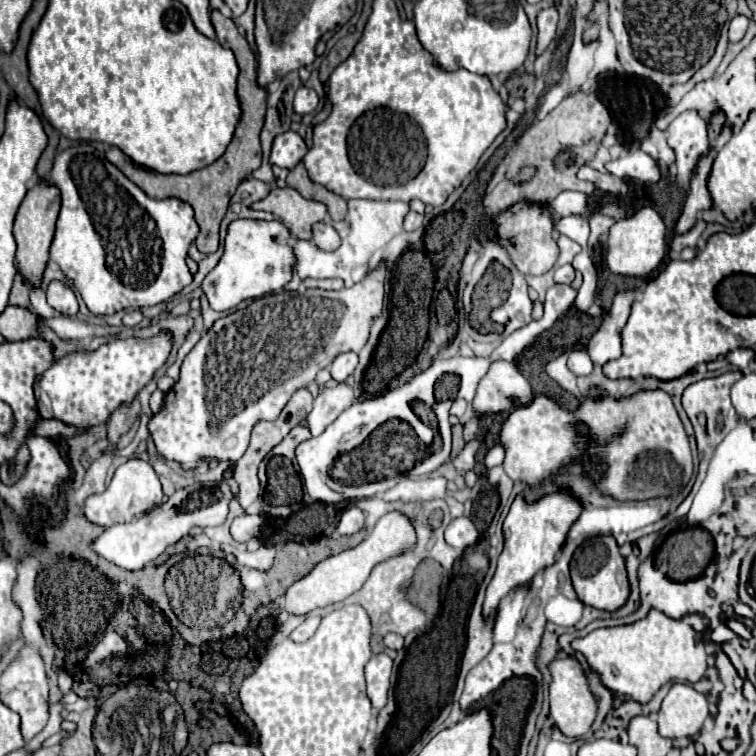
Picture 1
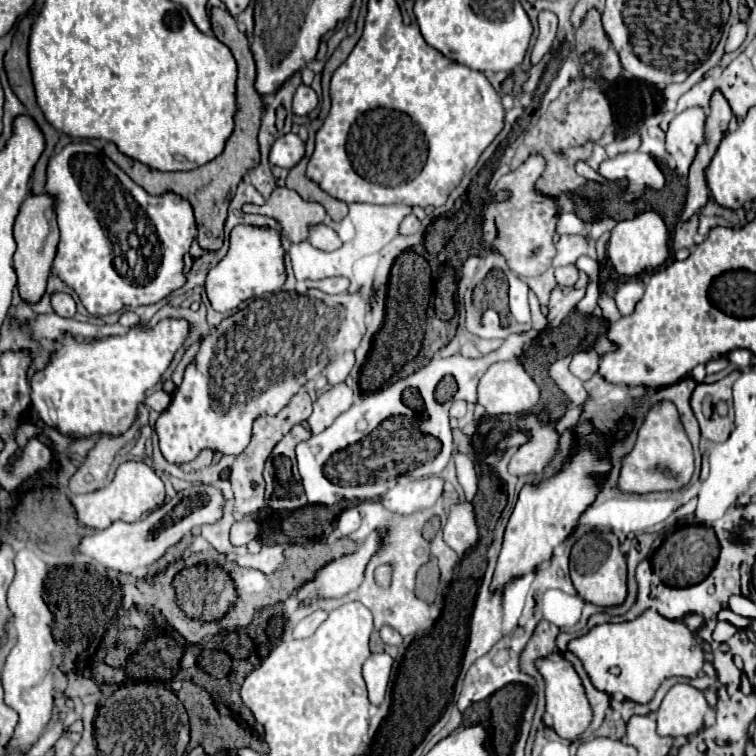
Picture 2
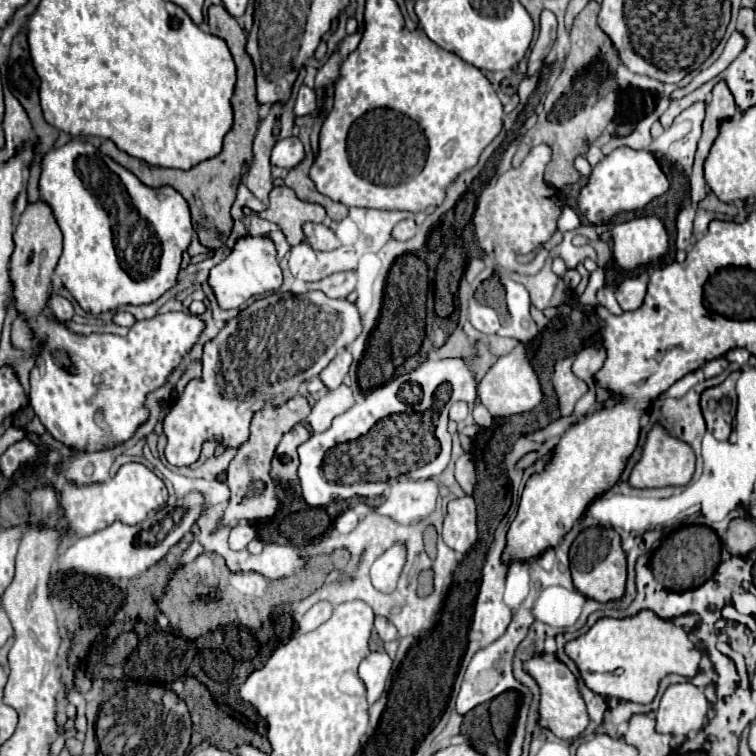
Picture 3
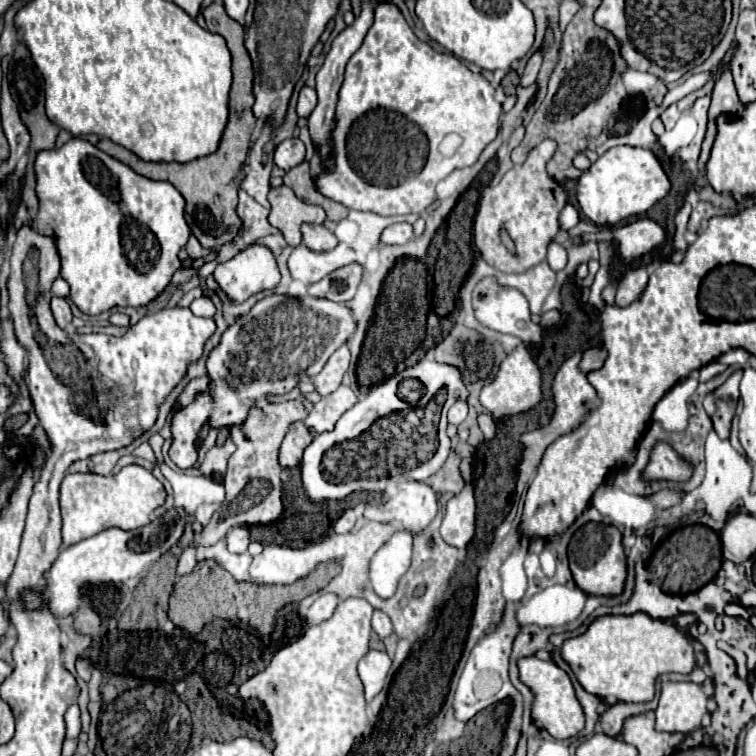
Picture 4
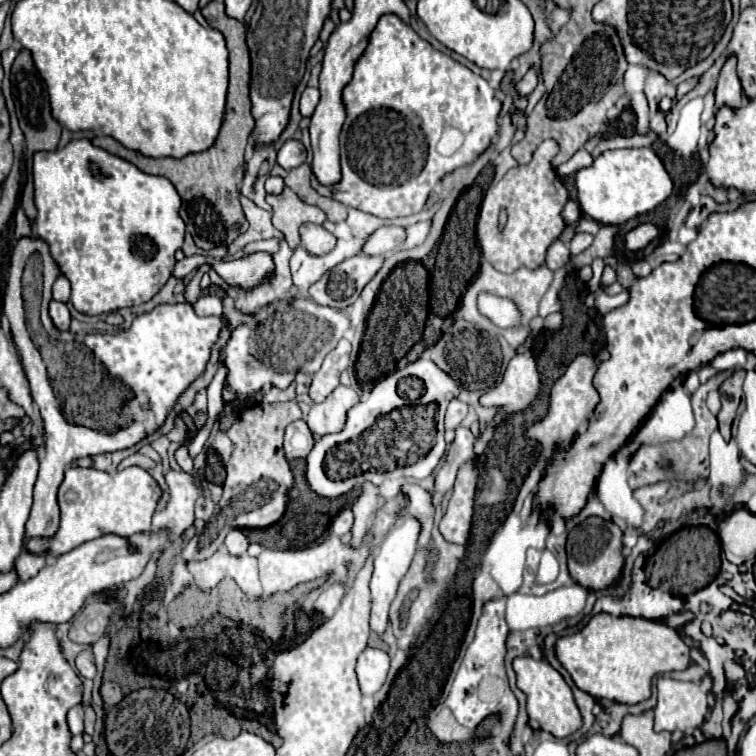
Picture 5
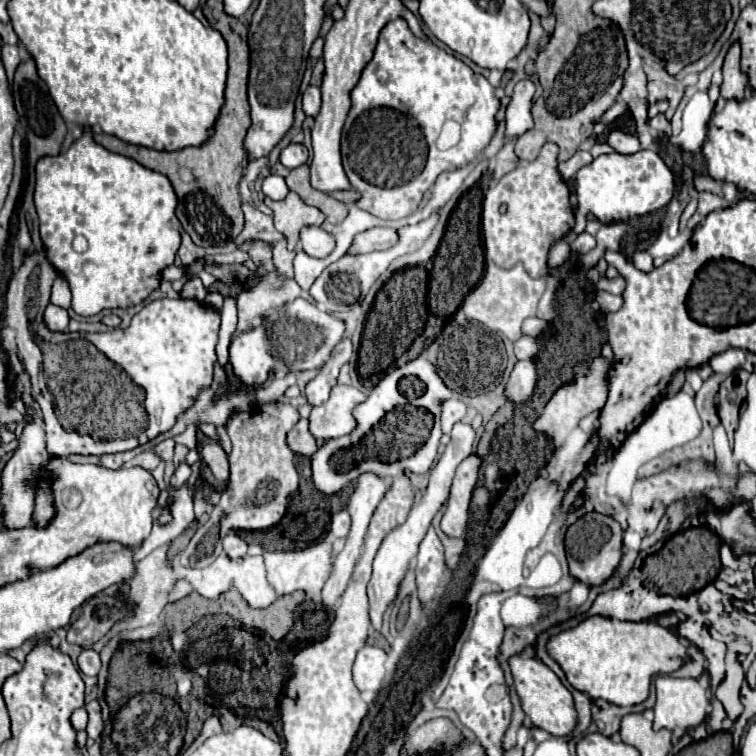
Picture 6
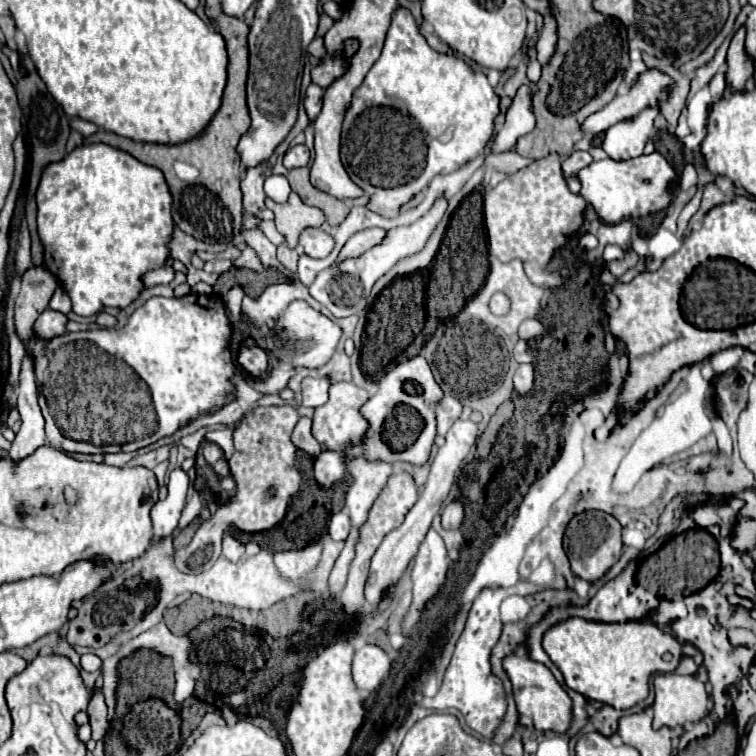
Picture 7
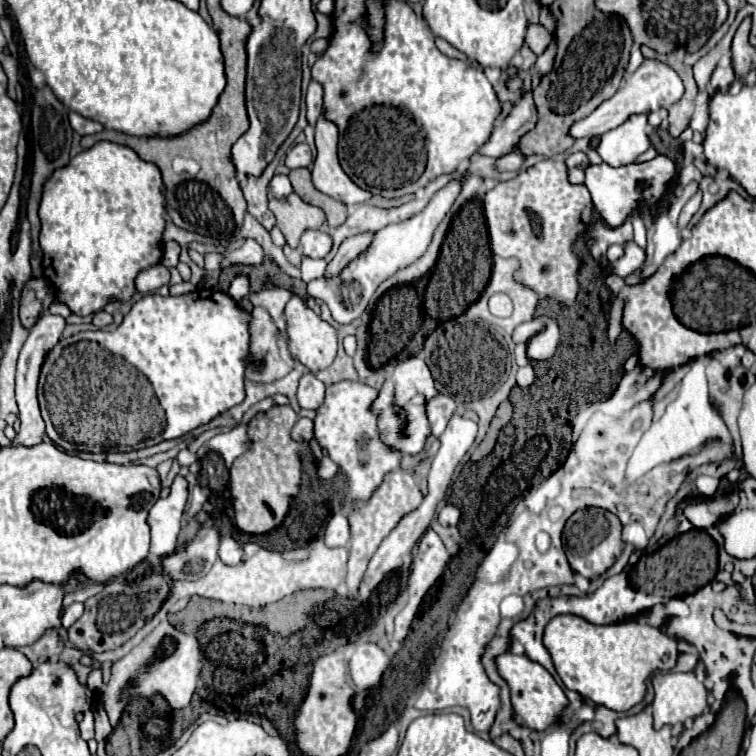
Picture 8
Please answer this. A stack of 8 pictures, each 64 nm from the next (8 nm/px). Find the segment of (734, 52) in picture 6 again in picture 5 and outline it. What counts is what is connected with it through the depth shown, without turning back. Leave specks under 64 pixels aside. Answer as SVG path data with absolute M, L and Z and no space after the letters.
M730 56L720 70L718 88L716 88L716 104L740 108L744 102L746 100L742 94L742 84L740 84L740 78L736 76L736 56Z

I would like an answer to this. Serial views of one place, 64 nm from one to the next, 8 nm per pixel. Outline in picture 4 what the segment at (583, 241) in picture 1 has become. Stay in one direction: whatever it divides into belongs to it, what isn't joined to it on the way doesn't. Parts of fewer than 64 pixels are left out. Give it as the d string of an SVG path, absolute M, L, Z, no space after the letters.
M566 204L566 208L560 212L560 228L570 230L570 228L574 228L578 224L578 220L580 220L578 210L572 204Z

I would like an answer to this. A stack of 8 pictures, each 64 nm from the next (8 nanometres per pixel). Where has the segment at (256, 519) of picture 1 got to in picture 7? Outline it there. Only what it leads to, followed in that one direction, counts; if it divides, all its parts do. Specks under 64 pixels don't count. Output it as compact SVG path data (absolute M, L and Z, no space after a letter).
M226 534L222 542L222 556L226 556L228 560L240 560L244 556L244 544L240 544L236 538Z

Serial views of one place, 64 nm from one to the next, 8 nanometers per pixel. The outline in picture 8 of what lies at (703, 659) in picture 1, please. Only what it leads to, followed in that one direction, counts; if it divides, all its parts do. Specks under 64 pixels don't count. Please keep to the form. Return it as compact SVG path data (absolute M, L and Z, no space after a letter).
M556 616L544 630L544 646L548 648L556 672L568 690L578 692L582 698L592 700L598 706L606 706L614 712L626 712L646 694L646 678L656 670L672 670L678 660L676 640L668 638L662 630L636 620L596 626L580 616Z

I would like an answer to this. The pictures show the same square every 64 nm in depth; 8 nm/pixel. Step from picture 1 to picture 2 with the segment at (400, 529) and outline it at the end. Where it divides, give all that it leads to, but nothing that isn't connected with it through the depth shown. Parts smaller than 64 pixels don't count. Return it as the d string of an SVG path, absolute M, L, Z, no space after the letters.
M374 532L360 546L358 552L354 552L350 556L342 556L342 558L326 564L312 582L304 584L298 590L298 600L308 602L308 600L314 600L316 596L340 598L352 590L356 590L360 586L360 582L364 580L364 568L366 568L370 556L378 550L378 536L380 536L380 532Z

